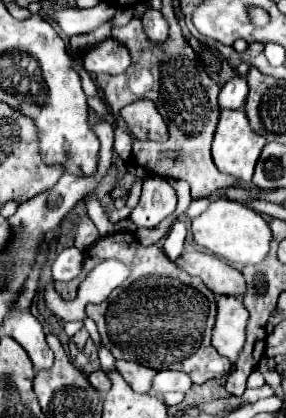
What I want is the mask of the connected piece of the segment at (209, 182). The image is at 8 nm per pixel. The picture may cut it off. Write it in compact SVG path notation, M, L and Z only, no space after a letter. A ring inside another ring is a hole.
M133 16L131 22L123 28L113 28L111 36L123 46L127 46L131 54L131 66L123 74L119 76L97 74L97 80L95 80L95 84L99 86L103 94L103 100L107 100L111 116L115 118L117 124L125 126L125 122L119 118L119 110L139 98L151 98L159 108L159 114L165 118L169 126L169 140L153 142L153 164L147 164L145 168L163 178L189 182L193 198L205 198L217 190L237 186L239 182L233 176L219 172L211 160L211 140L213 140L215 126L221 112L217 104L219 86L207 76L207 72L197 62L197 56L193 48L187 44L187 40L183 38L177 20L173 20L169 40L163 44L151 42L143 34L139 16ZM137 76L141 78L141 82L133 82L133 78ZM105 92L107 92L107 98L105 98ZM165 150L183 150L183 156L177 160L169 160L163 156Z

